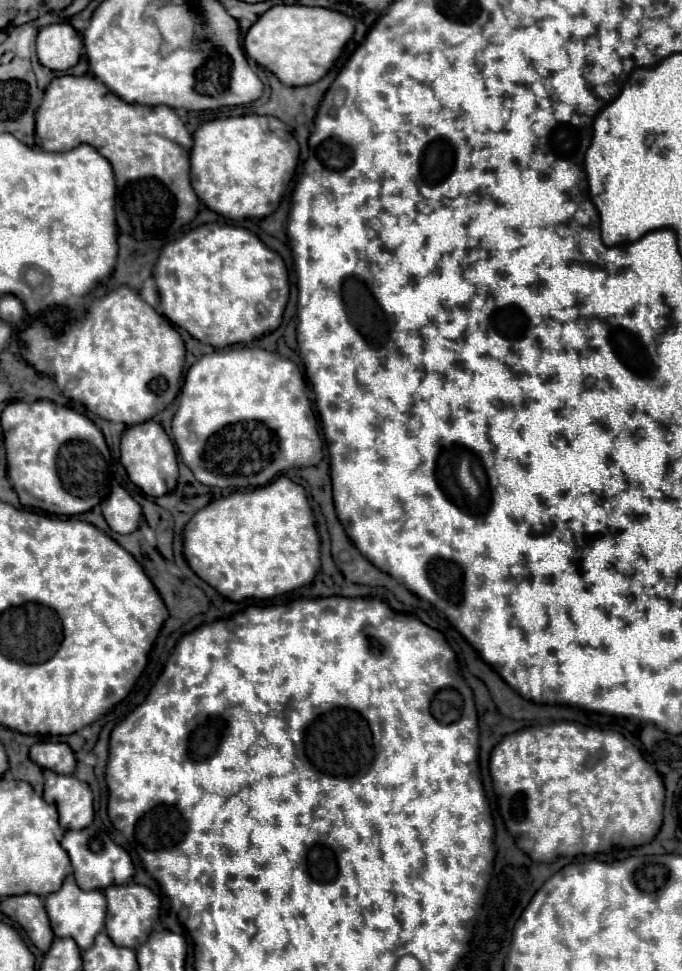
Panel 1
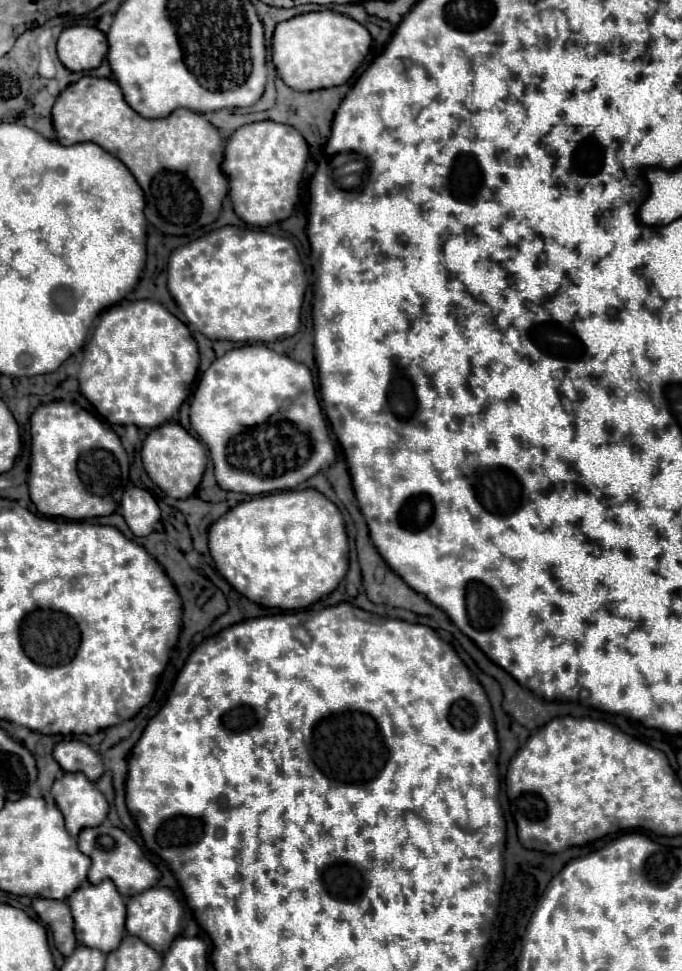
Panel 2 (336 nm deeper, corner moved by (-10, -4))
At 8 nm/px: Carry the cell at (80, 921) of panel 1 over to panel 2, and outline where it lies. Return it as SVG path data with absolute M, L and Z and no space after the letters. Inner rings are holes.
M103 880L101 884L83 884L79 886L69 898L67 904L71 908L73 920L75 920L75 936L77 942L99 948L101 952L113 952L119 946L119 940L125 934L125 902L121 894L117 892L115 884L111 880Z

